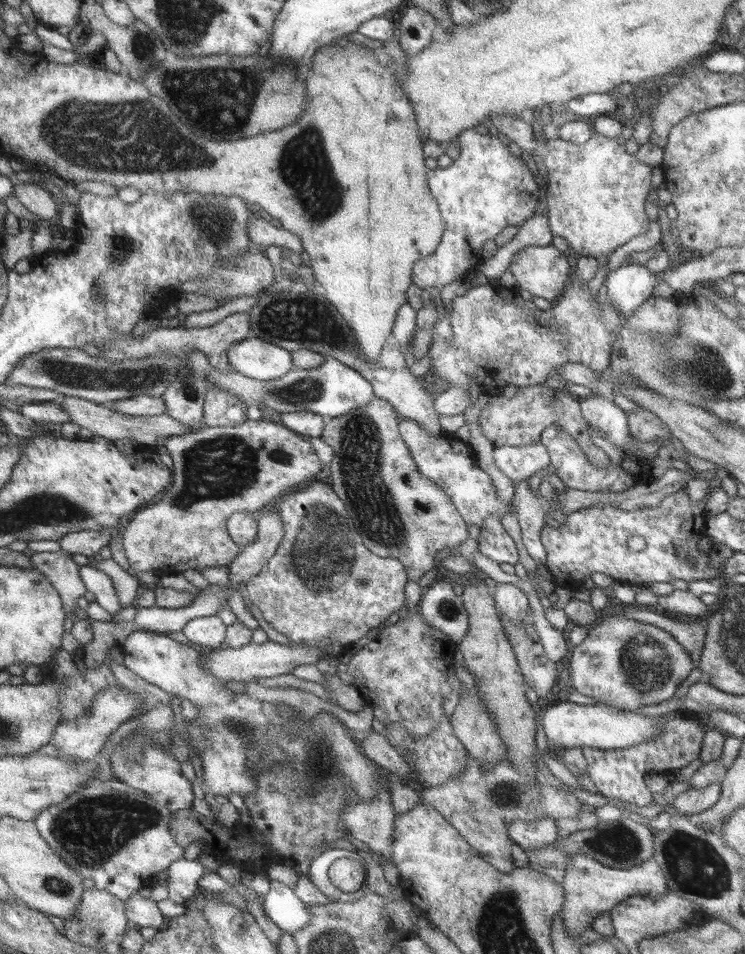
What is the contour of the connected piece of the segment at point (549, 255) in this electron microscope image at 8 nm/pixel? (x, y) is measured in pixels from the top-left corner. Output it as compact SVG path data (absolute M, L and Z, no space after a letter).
M552 244L522 248L520 252L516 252L512 264L508 264L508 269L518 281L520 289L527 290L532 297L538 296L551 303L555 303L555 300L562 296L563 289L567 286L568 274L570 274L570 264L566 262L565 254Z

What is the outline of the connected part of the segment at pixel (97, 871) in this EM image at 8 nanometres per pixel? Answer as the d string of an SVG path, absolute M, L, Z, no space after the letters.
M89 780L67 800L43 811L33 820L44 841L51 846L72 868L80 873L82 880L92 878L96 888L106 890L115 898L127 902L134 891L142 888L160 871L166 871L175 860L184 858L184 848L172 834L172 818L175 814L161 806L142 790L132 788L122 781Z

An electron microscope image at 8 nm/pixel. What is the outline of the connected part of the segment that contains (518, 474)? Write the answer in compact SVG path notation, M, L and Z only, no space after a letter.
M542 443L524 446L499 446L493 448L496 466L513 481L528 481L540 470L550 464L546 445Z

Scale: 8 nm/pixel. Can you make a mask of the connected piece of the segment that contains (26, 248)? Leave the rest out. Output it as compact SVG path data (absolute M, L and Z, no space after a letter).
M20 218L19 226L19 234L10 236L8 242L2 247L4 262L12 271L14 271L14 265L18 260L31 259L35 256L34 248L32 248L32 237L36 234L37 222Z

